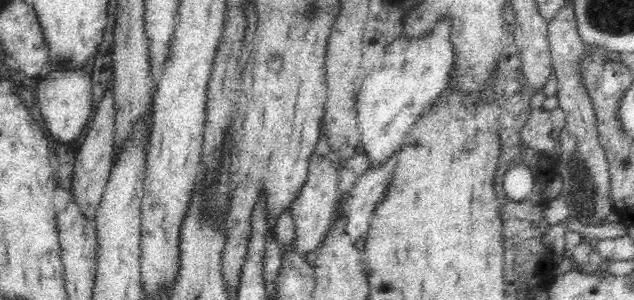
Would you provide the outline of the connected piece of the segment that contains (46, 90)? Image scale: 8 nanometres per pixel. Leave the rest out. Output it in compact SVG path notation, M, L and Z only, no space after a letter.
M87 63L83 69L57 69L57 71L48 72L37 85L37 95L35 95L37 106L39 105L48 133L57 142L71 145L89 123L89 115L93 107L91 67L92 64Z

